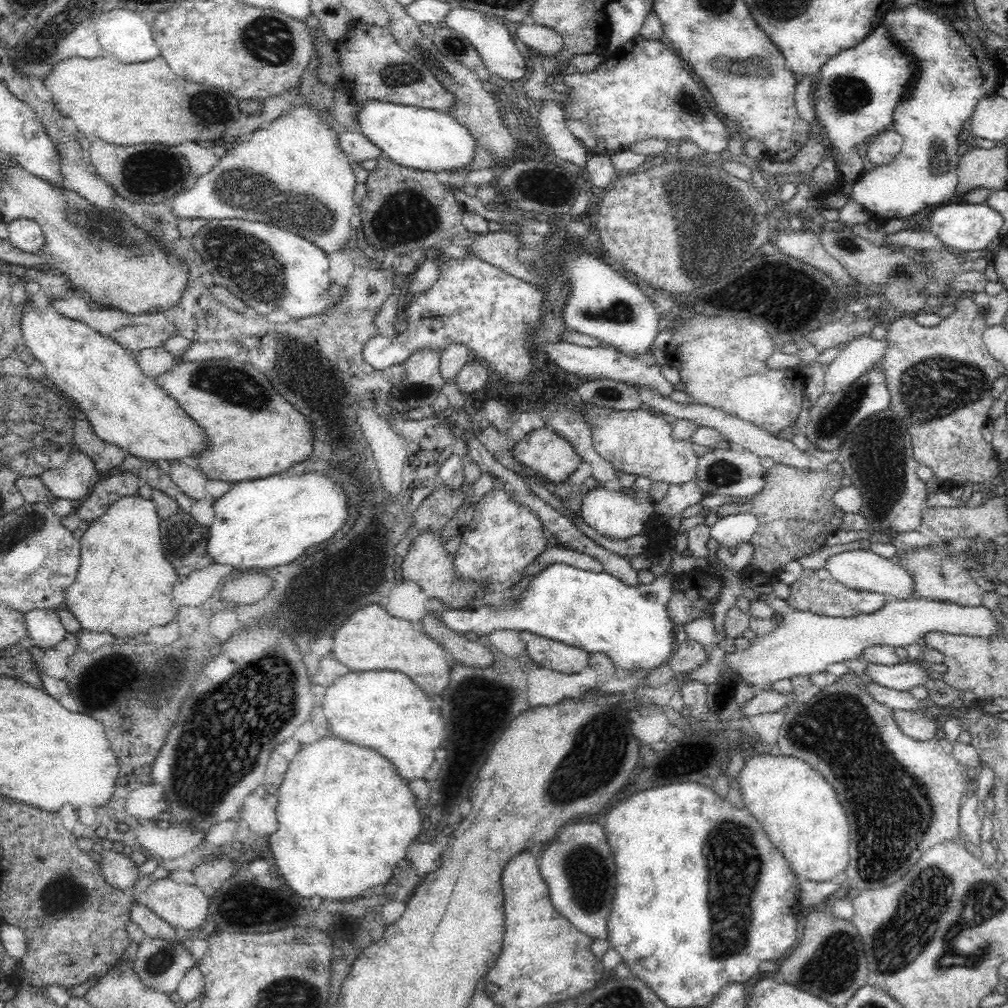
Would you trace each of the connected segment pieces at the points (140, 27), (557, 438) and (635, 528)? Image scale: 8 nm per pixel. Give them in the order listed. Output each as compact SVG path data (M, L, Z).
M104 10L99 16L97 35L104 52L114 54L124 64L136 64L160 56L150 26L138 12Z
M546 426L518 441L513 456L550 482L564 482L583 462L565 438Z
M638 476L634 484L621 490L609 490L604 486L591 488L584 486L580 500L579 515L588 526L612 540L626 540L637 534L645 533L648 523L655 519L654 498L650 496L652 481Z

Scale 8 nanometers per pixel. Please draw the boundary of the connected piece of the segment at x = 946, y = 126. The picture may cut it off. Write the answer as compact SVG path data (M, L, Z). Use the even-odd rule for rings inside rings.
M921 3L908 4L890 8L882 18L878 27L886 28L893 37L894 43L900 45L917 62L918 82L905 93L904 99L897 105L893 114L893 129L903 137L902 152L886 166L879 166L864 174L854 183L851 201L856 202L861 211L880 219L908 219L927 206L935 208L949 203L958 184L957 166L960 160L958 147L969 135L969 123L978 102L997 96L998 87L1002 86L1006 76L1004 63L996 57L995 51L986 48L982 39L963 24L967 18L964 7L954 20L943 19L934 12L928 12Z

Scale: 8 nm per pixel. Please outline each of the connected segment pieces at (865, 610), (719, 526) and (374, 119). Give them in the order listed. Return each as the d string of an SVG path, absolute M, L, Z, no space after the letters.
M824 568L805 569L800 578L790 585L790 597L787 603L796 611L810 612L817 616L852 617L880 611L884 607L884 597L874 592L847 588L837 582Z
M740 512L740 514L728 514L719 517L711 526L710 535L720 542L727 550L730 547L738 547L743 542L751 540L751 536L758 530L758 521L754 514Z
M369 99L355 117L359 132L397 165L419 171L452 172L470 164L477 142L449 114Z

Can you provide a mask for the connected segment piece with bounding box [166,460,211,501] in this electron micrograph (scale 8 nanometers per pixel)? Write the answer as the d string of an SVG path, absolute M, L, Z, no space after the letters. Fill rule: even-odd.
M168 460L166 466L170 480L176 486L179 486L184 494L187 494L195 501L211 498L208 491L206 491L207 478L200 469L196 469L184 460Z

